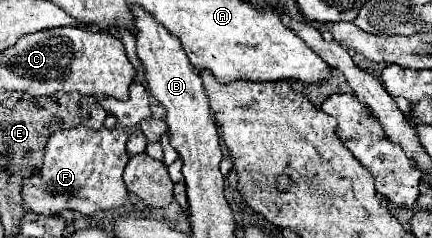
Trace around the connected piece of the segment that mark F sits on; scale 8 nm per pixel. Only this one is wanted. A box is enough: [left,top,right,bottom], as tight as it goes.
[23,127,127,215]

